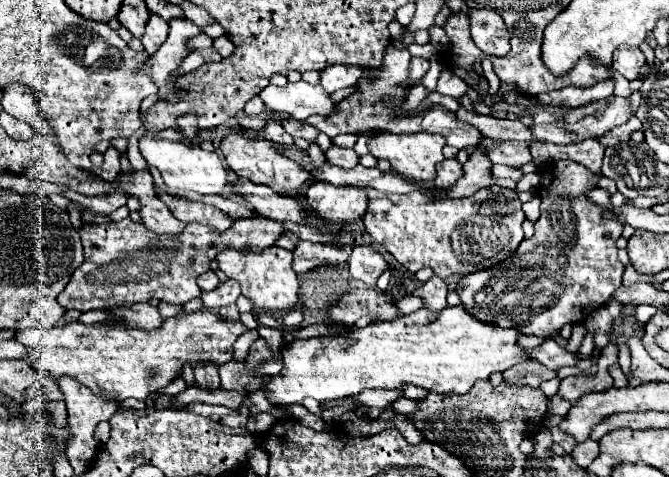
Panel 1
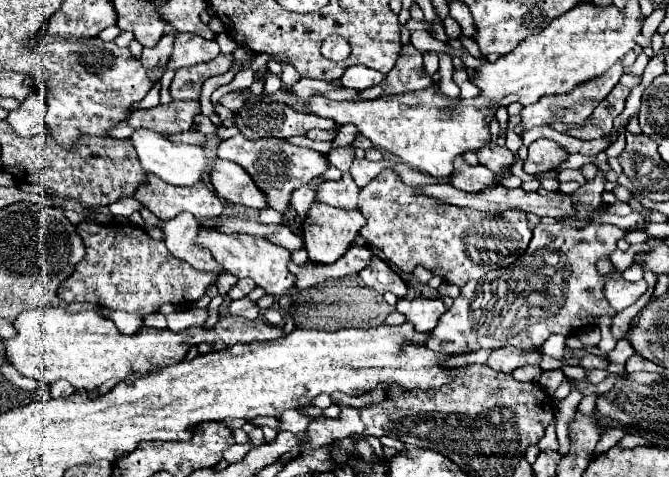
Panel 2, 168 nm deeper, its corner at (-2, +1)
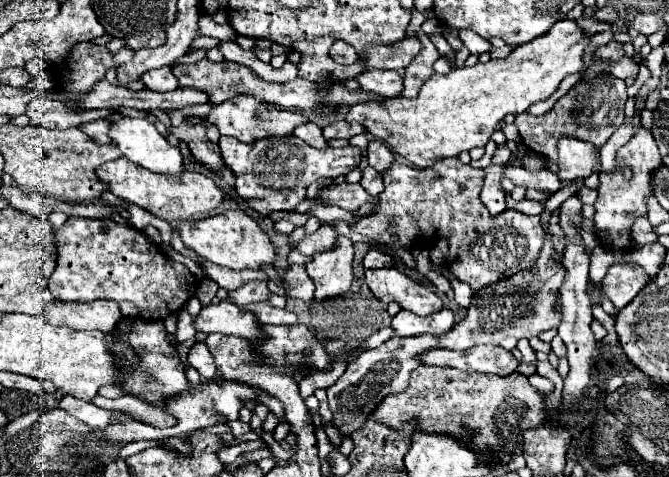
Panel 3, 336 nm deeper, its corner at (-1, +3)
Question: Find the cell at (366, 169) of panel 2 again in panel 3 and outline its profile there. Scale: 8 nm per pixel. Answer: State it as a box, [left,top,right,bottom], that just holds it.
[360,167,384,197]

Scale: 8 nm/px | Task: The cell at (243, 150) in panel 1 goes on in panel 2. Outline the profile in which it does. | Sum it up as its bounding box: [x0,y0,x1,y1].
[217,135,327,213]

